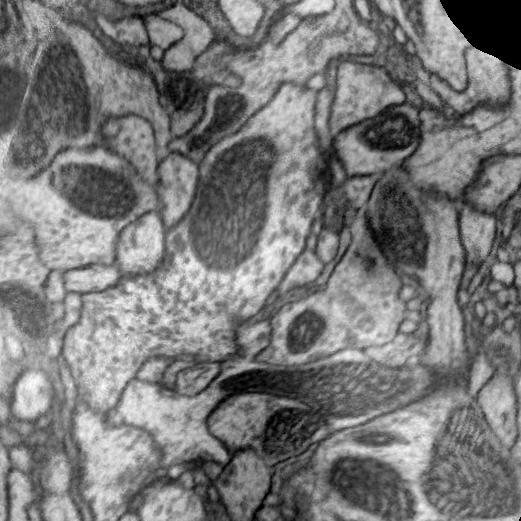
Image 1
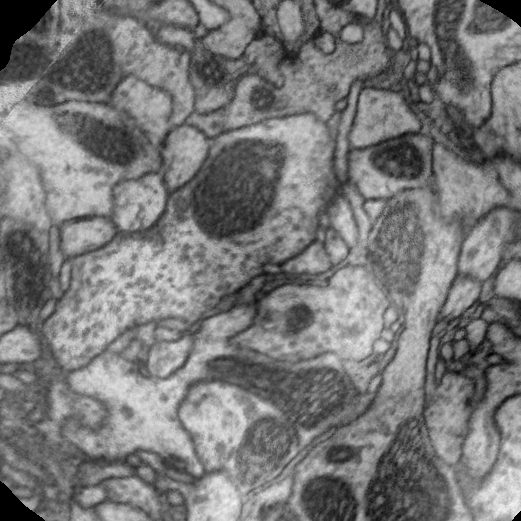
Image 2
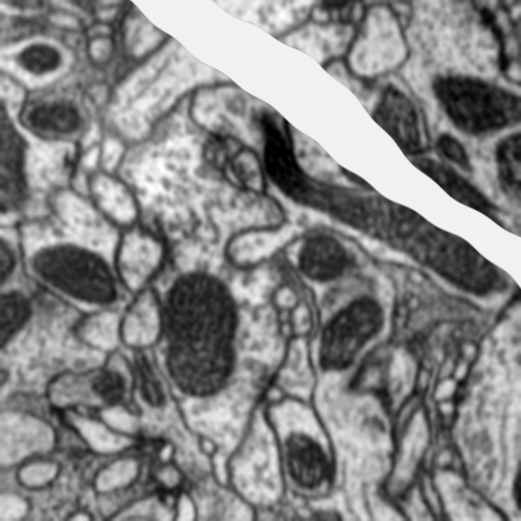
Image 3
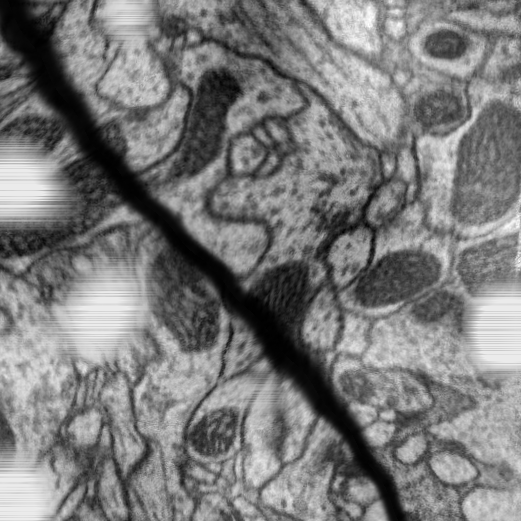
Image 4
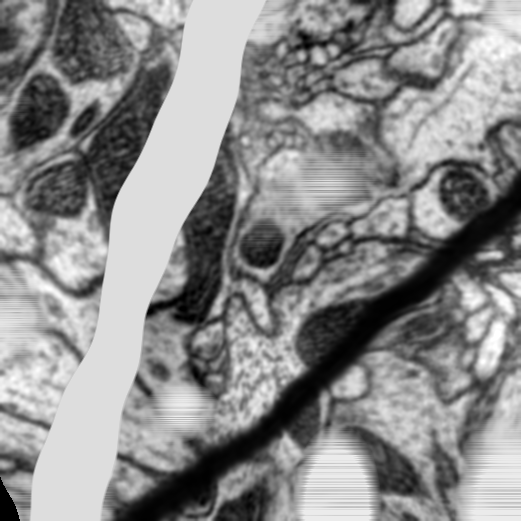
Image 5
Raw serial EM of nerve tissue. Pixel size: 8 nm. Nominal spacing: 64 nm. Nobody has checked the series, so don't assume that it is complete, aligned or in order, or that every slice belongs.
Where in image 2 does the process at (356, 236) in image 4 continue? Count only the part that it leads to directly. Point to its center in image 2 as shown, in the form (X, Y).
(141, 205)

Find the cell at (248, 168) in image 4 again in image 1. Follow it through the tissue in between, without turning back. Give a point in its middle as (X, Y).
(195, 379)

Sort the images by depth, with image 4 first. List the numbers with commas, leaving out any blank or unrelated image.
4, 3, 5, 1, 2

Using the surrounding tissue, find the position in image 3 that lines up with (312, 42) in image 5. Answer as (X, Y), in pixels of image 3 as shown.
(463, 390)

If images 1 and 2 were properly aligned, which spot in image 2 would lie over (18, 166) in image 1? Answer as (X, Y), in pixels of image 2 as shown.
(33, 106)

